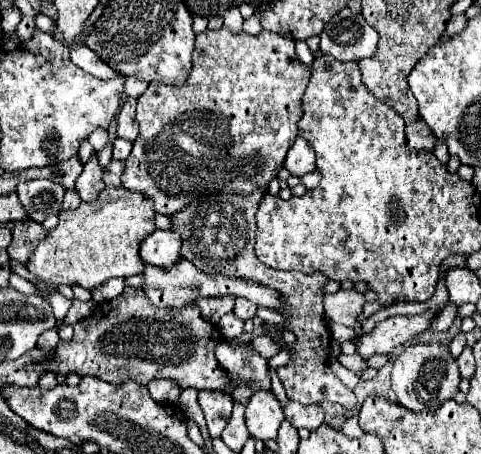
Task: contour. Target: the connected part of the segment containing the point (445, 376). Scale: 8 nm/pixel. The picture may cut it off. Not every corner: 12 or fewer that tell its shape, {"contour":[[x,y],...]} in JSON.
{"contour":[[442,344],[396,356],[398,404],[436,410],[458,392],[460,374]]}

